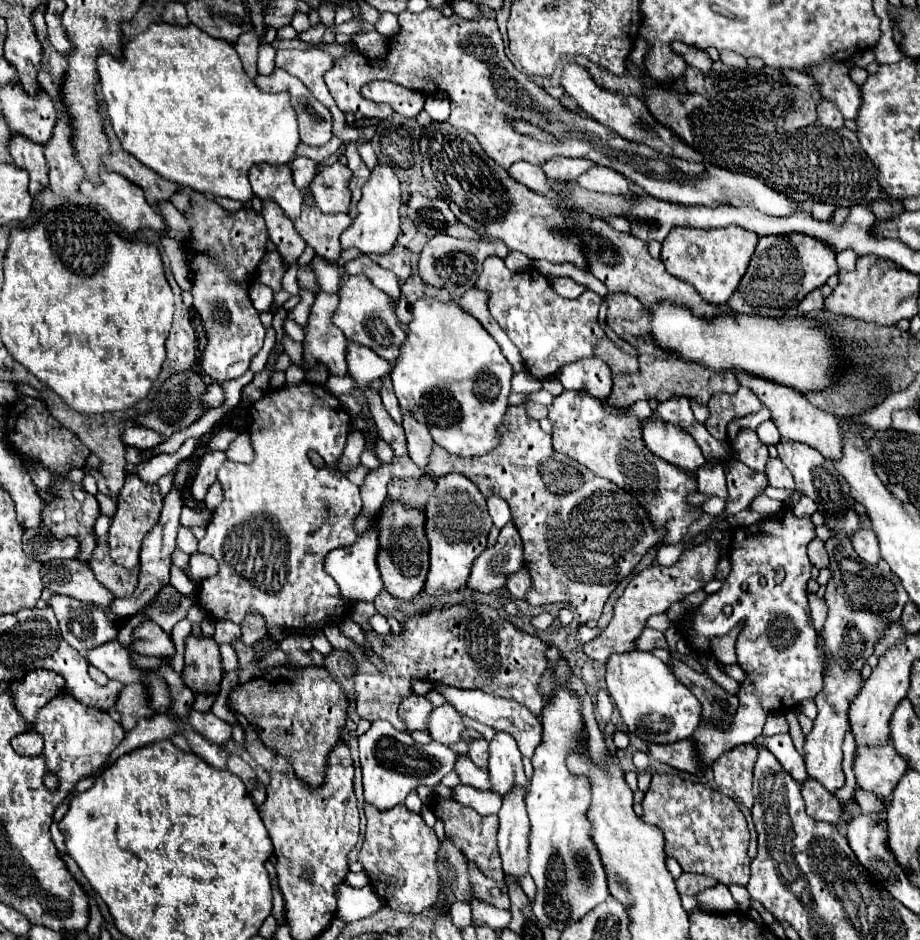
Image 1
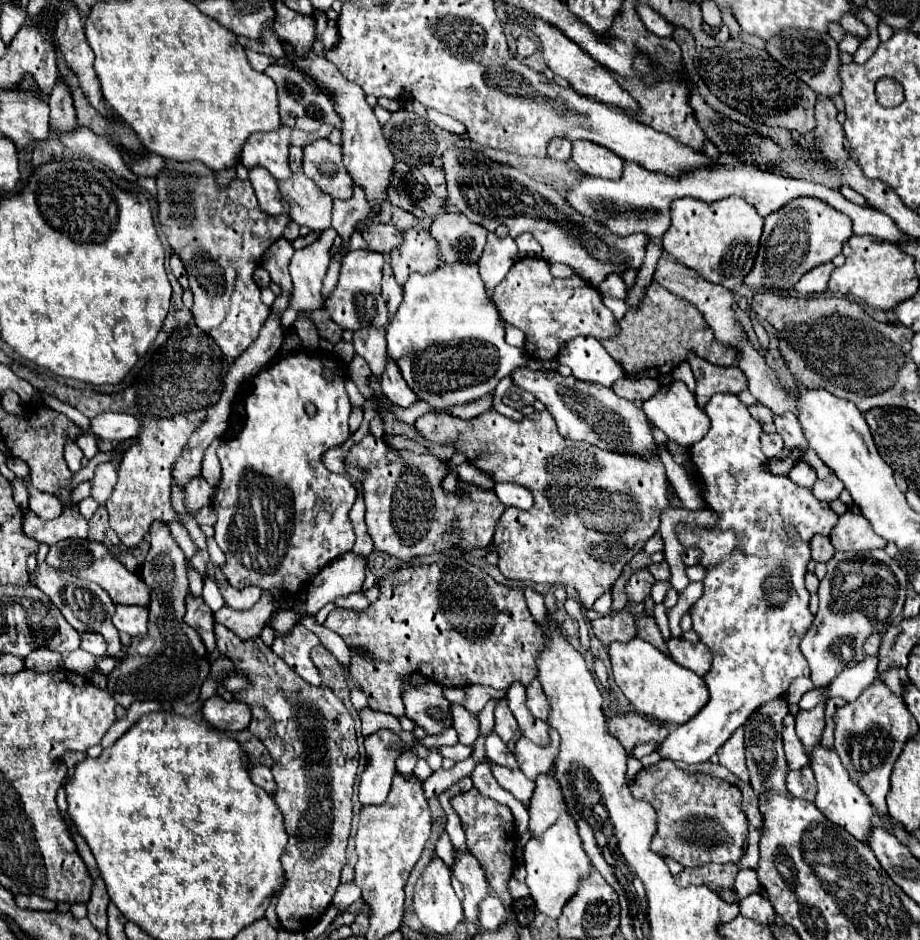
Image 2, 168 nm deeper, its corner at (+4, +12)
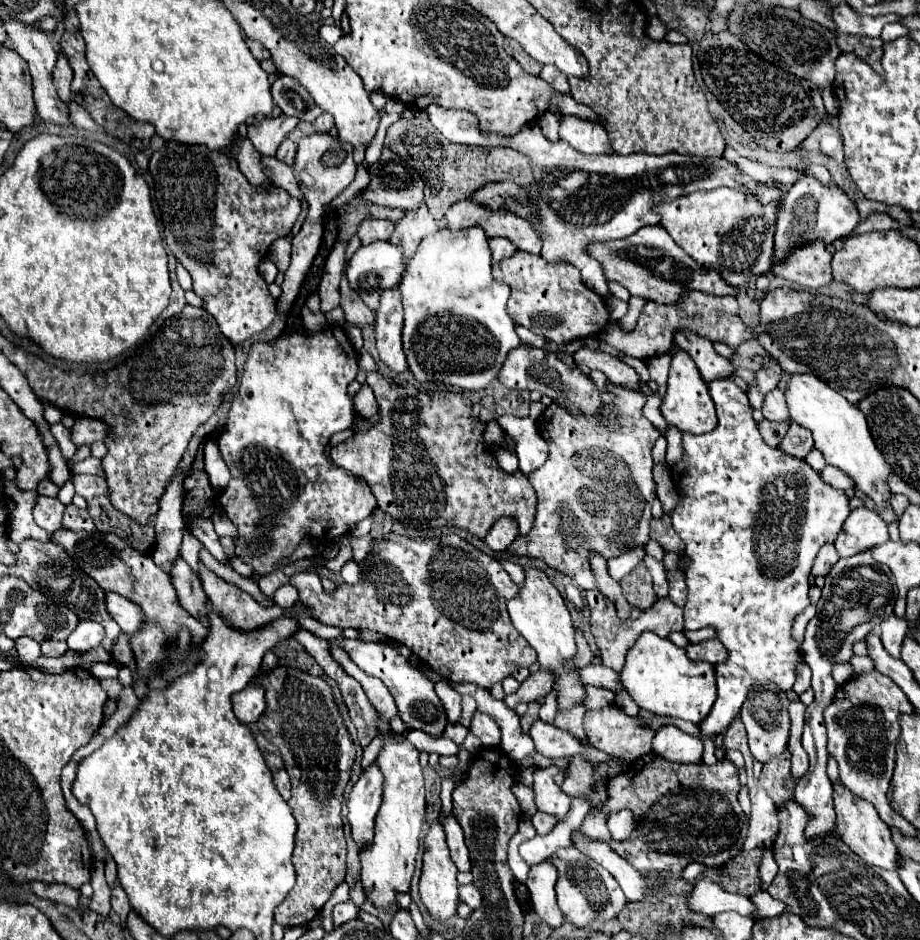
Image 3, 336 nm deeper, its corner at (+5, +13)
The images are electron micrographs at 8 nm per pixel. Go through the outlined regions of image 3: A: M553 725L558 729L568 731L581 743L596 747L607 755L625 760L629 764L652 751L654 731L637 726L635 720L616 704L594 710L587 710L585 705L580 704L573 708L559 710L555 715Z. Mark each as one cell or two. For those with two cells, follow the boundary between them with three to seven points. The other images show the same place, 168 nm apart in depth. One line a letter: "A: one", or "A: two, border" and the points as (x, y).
A: two, border (587, 710), (582, 718), (582, 727), (588, 744)

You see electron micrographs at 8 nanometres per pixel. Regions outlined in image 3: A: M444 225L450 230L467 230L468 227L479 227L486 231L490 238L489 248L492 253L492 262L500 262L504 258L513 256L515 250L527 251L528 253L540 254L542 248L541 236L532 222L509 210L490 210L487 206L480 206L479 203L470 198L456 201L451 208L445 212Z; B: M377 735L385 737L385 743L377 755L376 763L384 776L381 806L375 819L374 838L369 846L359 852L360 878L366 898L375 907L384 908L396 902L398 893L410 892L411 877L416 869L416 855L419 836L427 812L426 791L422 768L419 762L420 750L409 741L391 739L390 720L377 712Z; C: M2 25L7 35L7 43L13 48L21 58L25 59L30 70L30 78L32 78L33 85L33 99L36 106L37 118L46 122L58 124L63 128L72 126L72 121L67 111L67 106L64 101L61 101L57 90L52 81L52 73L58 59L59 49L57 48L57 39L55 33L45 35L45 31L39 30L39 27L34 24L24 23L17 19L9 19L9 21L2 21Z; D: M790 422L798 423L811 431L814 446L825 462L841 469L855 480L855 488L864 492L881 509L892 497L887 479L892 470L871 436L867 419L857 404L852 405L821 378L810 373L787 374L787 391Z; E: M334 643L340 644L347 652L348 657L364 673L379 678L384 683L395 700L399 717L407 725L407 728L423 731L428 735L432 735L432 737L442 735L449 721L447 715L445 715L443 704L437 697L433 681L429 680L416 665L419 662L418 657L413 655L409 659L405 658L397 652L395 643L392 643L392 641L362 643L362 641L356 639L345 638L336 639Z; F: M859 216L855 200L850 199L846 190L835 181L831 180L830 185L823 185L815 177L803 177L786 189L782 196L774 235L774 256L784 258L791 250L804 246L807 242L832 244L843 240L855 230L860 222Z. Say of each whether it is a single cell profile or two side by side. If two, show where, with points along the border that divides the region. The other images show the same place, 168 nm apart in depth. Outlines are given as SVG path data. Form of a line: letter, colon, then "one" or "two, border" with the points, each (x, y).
A: two, border (490, 238), (498, 235), (505, 236), (513, 243), (516, 249)
B: one
C: one
D: one
E: one
F: one

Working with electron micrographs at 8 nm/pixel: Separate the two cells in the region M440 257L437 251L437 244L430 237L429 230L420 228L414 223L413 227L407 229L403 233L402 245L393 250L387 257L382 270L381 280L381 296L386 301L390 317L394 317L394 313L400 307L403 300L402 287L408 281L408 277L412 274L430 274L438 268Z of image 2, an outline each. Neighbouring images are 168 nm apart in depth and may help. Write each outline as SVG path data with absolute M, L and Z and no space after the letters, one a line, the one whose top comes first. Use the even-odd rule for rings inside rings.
M413 227L403 233L402 245L387 257L397 284L404 286L412 274L430 274L438 268L440 257L437 244L430 237L429 230Z
M386 259L382 270L381 296L386 301L390 317L394 317L394 313L403 300L403 289L397 284L388 259Z

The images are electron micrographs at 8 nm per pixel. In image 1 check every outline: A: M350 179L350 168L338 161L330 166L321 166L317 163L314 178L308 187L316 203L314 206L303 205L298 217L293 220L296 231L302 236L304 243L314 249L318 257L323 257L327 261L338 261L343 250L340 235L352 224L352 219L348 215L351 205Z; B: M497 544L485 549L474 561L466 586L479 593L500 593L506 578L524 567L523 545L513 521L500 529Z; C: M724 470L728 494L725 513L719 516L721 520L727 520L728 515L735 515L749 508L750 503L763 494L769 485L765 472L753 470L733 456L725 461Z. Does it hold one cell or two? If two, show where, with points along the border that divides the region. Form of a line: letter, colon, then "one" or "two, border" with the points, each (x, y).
A: two, border (314, 205), (326, 213), (339, 211), (347, 213)
B: one
C: one

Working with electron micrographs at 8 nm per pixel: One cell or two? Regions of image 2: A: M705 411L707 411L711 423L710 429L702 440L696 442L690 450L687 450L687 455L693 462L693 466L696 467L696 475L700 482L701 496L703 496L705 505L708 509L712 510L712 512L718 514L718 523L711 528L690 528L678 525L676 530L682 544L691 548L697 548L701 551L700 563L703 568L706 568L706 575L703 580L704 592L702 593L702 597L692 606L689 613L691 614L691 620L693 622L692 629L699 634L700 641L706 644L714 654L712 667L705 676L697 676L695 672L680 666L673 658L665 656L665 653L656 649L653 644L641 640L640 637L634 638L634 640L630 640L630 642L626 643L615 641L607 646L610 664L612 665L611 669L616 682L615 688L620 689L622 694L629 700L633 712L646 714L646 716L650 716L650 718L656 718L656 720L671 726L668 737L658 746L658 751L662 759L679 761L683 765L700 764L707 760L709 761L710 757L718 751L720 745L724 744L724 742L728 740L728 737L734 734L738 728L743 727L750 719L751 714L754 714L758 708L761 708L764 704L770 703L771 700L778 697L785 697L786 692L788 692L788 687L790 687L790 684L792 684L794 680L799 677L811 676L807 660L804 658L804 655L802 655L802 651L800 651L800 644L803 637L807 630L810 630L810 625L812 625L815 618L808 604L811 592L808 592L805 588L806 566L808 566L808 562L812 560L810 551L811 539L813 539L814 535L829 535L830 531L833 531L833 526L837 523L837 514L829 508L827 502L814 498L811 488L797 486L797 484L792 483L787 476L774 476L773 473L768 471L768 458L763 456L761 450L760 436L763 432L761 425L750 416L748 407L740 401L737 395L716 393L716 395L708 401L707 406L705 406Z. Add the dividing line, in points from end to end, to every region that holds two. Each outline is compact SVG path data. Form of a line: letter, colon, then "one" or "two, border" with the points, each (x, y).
A: two, border (703, 677), (708, 691), (707, 701), (689, 719), (681, 724), (671, 726)

